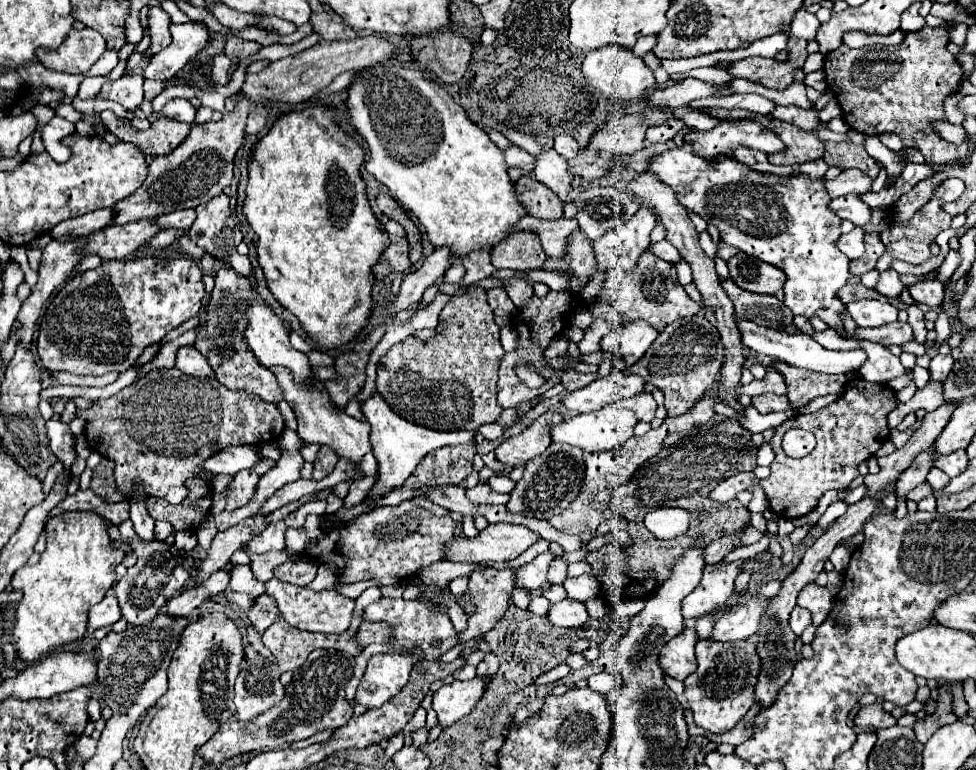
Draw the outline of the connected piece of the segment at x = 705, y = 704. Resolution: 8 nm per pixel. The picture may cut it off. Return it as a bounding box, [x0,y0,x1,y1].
[685,638,761,734]

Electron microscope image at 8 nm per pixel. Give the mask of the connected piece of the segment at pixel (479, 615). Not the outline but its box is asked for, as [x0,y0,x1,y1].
[457,568,513,644]

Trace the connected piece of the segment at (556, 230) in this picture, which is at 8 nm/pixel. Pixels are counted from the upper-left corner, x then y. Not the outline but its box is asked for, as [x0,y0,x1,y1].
[513,216,575,258]

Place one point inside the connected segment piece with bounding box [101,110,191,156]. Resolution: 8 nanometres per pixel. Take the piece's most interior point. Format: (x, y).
(165, 134)

